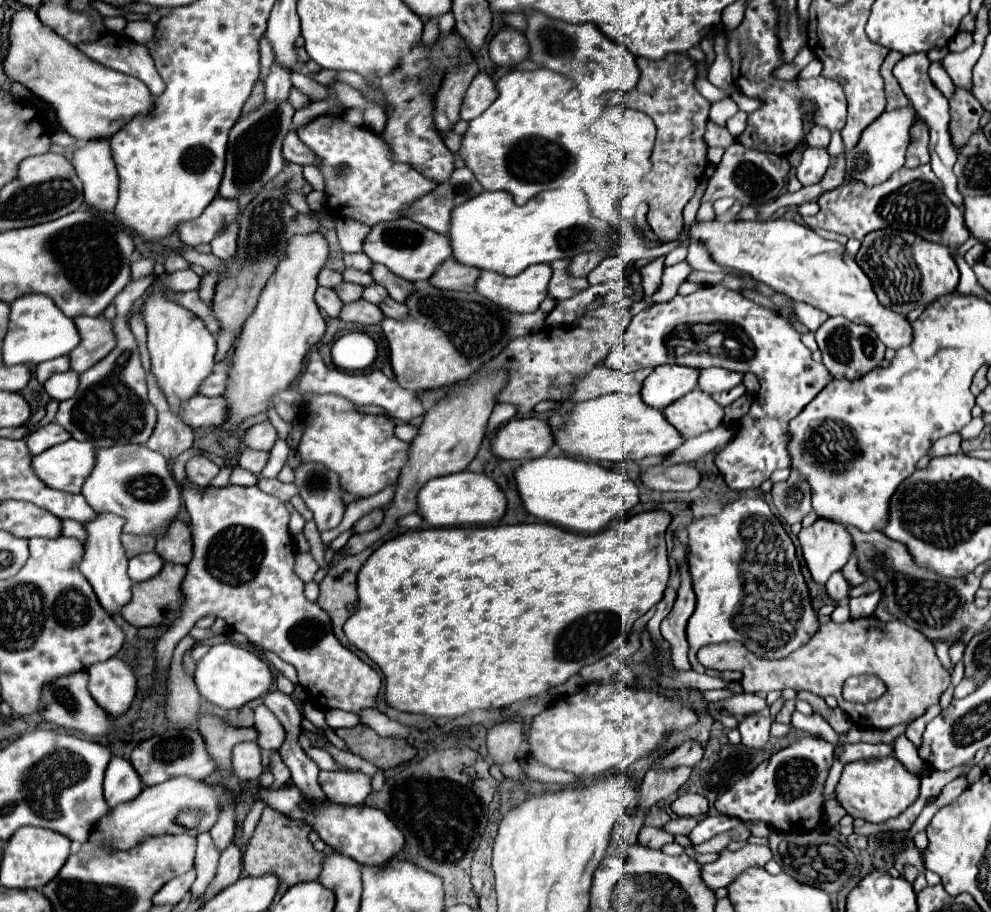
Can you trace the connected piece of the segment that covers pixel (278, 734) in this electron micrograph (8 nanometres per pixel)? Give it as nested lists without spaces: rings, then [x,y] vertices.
[[[260,704],[256,706],[256,730],[258,730],[258,744],[262,750],[278,750],[282,740],[284,740],[284,728],[282,724],[276,720],[276,716],[272,716],[272,712]]]

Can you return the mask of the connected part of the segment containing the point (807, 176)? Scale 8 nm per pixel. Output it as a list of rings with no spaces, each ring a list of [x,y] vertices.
[[[806,148],[802,154],[802,160],[796,168],[796,176],[802,182],[802,186],[816,184],[830,166],[830,156],[826,150],[816,150],[816,148]]]

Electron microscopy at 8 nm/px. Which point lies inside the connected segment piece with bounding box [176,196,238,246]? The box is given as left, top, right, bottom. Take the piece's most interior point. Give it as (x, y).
(214, 218)

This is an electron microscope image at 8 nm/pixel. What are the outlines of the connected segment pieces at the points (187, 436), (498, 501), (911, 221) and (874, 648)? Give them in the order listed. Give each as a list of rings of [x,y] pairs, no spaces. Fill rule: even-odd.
[[[140,314],[132,316],[130,328],[132,328],[132,334],[136,336],[136,342],[138,342],[138,348],[140,348],[140,356],[142,356],[142,366],[146,370],[146,382],[148,382],[150,402],[158,410],[158,424],[154,428],[154,434],[146,442],[146,446],[152,448],[152,450],[156,450],[156,452],[160,452],[166,458],[176,458],[178,454],[182,454],[184,450],[188,450],[192,446],[192,440],[194,440],[192,428],[186,426],[170,410],[170,406],[166,402],[166,396],[162,394],[160,386],[156,384],[154,374],[150,372],[150,356],[148,356],[148,350],[146,350],[146,334],[138,334],[138,332],[144,332],[144,328],[146,328],[144,322],[142,322],[142,318],[140,318]]]
[[[468,470],[432,478],[418,494],[418,512],[428,526],[488,526],[504,516],[506,504],[504,492],[492,478]]]
[[[930,164],[920,168],[900,168],[884,184],[868,188],[866,184],[844,182],[840,188],[834,188],[820,196],[820,212],[816,216],[806,216],[804,222],[810,228],[824,228],[848,238],[862,240],[868,232],[880,228],[906,228],[924,240],[940,242],[944,246],[960,246],[970,238],[970,232],[964,224],[964,214],[954,206],[942,190],[940,180],[932,172]]]
[[[878,618],[848,620],[842,624],[828,622],[818,628],[818,632],[784,660],[764,660],[748,652],[740,642],[708,644],[700,648],[698,660],[706,668],[714,670],[738,670],[742,672],[744,692],[770,692],[770,690],[808,690],[822,698],[834,696],[838,706],[850,716],[856,726],[862,728],[890,728],[896,724],[908,724],[920,718],[928,706],[936,704],[943,692],[950,686],[951,674],[946,671],[932,646],[932,642],[914,628],[900,622],[880,622]],[[856,674],[874,674],[884,680],[888,692],[874,702],[864,706],[850,706],[842,698],[842,684],[846,678]]]

